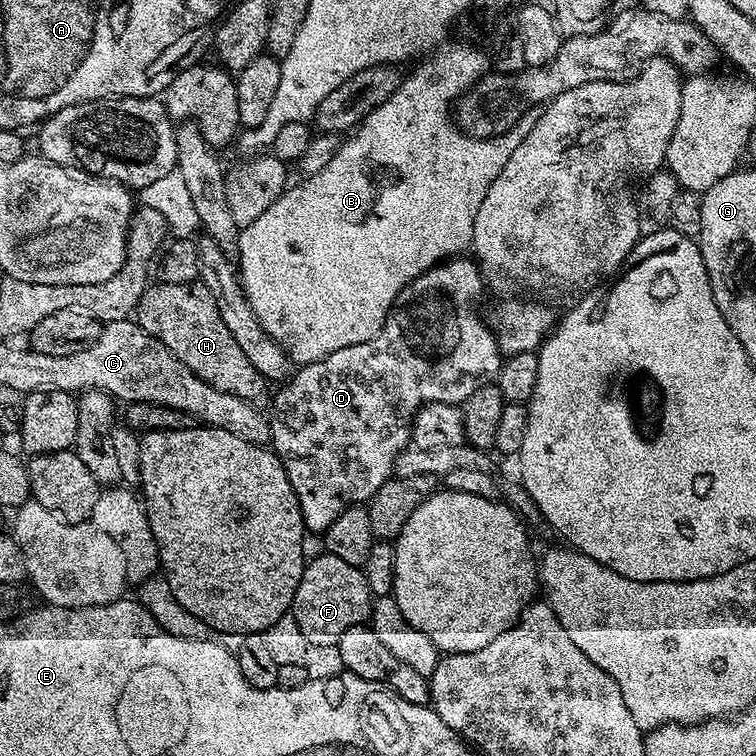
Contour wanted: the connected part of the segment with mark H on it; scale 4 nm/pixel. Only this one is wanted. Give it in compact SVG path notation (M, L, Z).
M163 282L149 283L137 299L134 319L146 330L178 362L182 362L195 376L202 378L210 386L222 390L226 394L234 394L234 398L242 398L250 402L250 406L264 410L270 404L270 384L264 375L242 354L242 346L234 342L234 334L222 322L222 314L218 314L218 302L214 294L205 284L165 284Z

